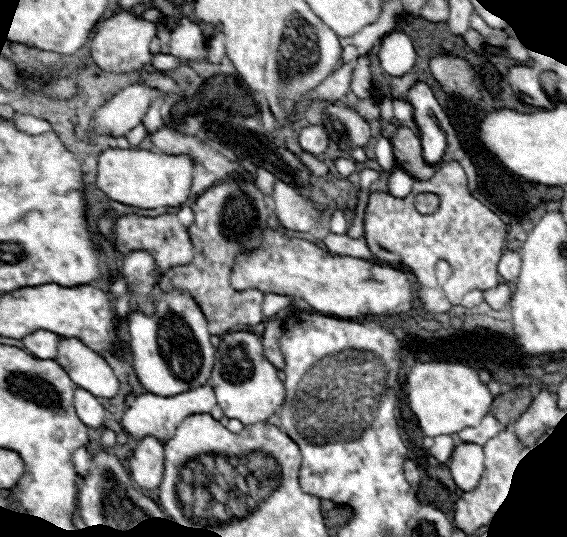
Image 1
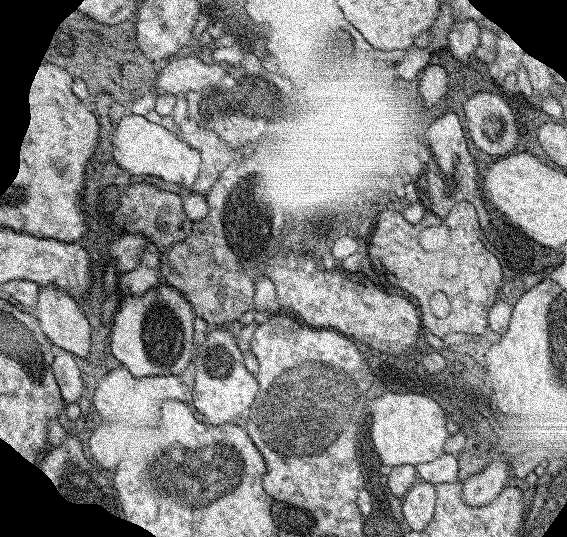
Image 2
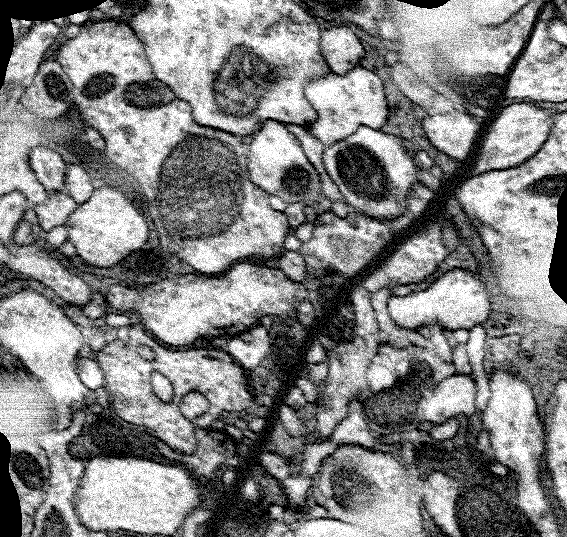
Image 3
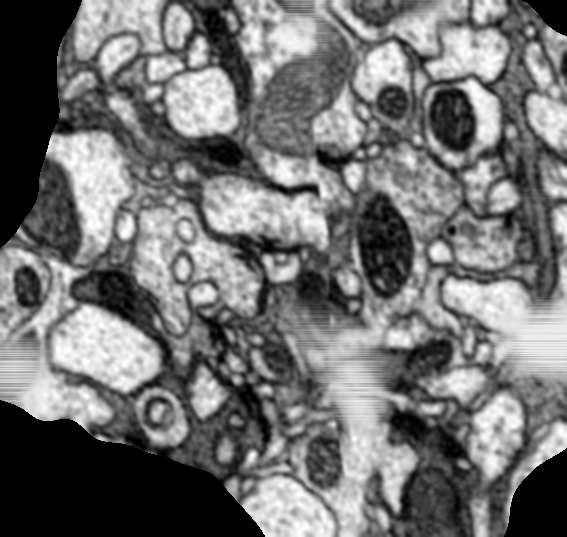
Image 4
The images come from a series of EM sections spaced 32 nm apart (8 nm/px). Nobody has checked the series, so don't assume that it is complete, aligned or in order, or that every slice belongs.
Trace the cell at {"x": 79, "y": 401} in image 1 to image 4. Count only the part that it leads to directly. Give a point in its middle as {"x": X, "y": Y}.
{"x": 541, "y": 72}

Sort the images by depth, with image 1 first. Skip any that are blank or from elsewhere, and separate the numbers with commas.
1, 2, 4, 3

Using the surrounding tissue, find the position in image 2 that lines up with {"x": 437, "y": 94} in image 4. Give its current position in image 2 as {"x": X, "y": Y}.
{"x": 173, "y": 366}

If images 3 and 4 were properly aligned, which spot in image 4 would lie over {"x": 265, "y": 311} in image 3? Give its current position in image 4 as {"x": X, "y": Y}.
{"x": 310, "y": 239}

